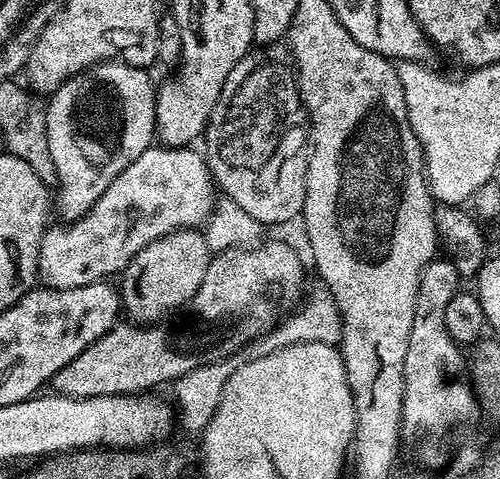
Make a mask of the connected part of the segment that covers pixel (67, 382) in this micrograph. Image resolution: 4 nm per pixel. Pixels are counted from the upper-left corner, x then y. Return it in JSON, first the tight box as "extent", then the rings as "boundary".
{"extent":[52,239,303,397],"boundary":[[[266,239],[249,249],[229,249],[213,254],[208,263],[208,271],[204,271],[204,283],[200,283],[185,310],[186,322],[175,333],[162,329],[166,327],[115,324],[103,337],[96,339],[96,343],[76,355],[72,363],[56,371],[52,382],[53,392],[63,397],[129,397],[145,394],[153,390],[150,389],[153,385],[162,385],[165,381],[173,383],[188,375],[188,371],[196,371],[196,367],[233,358],[237,349],[245,350],[250,342],[273,329],[282,320],[287,310],[303,296],[301,293],[302,261],[298,258],[297,251],[282,241]]]}

